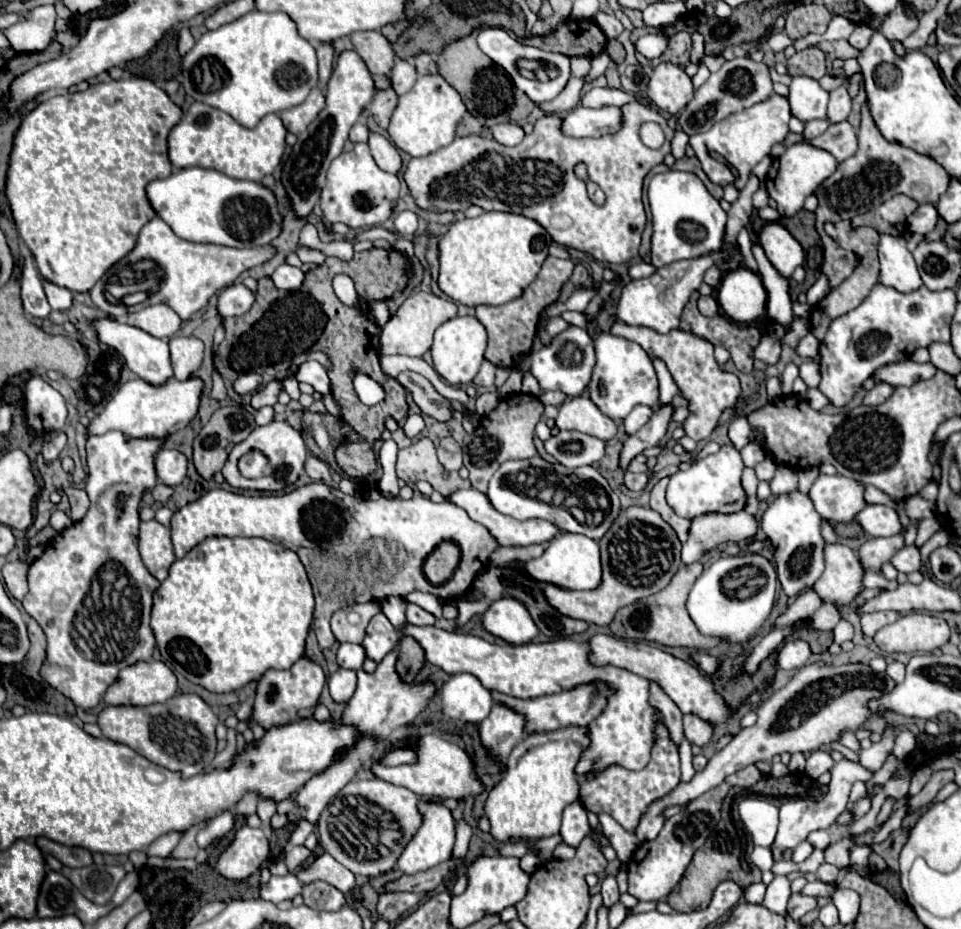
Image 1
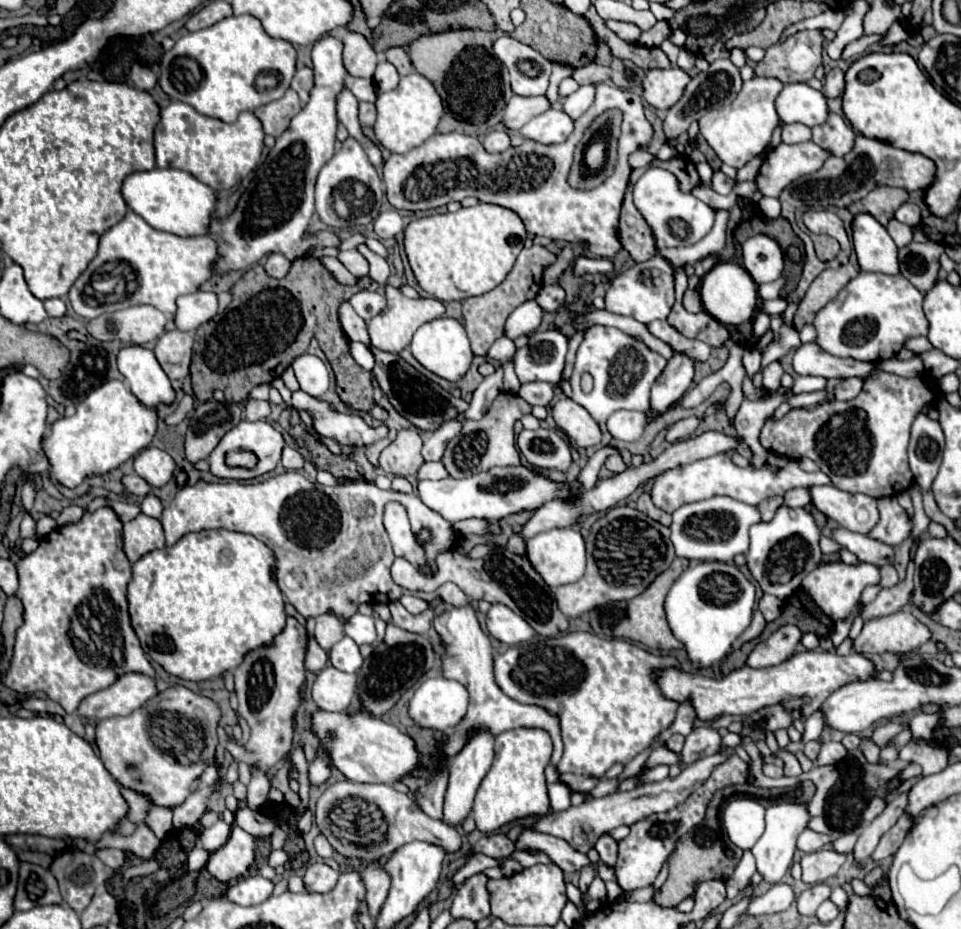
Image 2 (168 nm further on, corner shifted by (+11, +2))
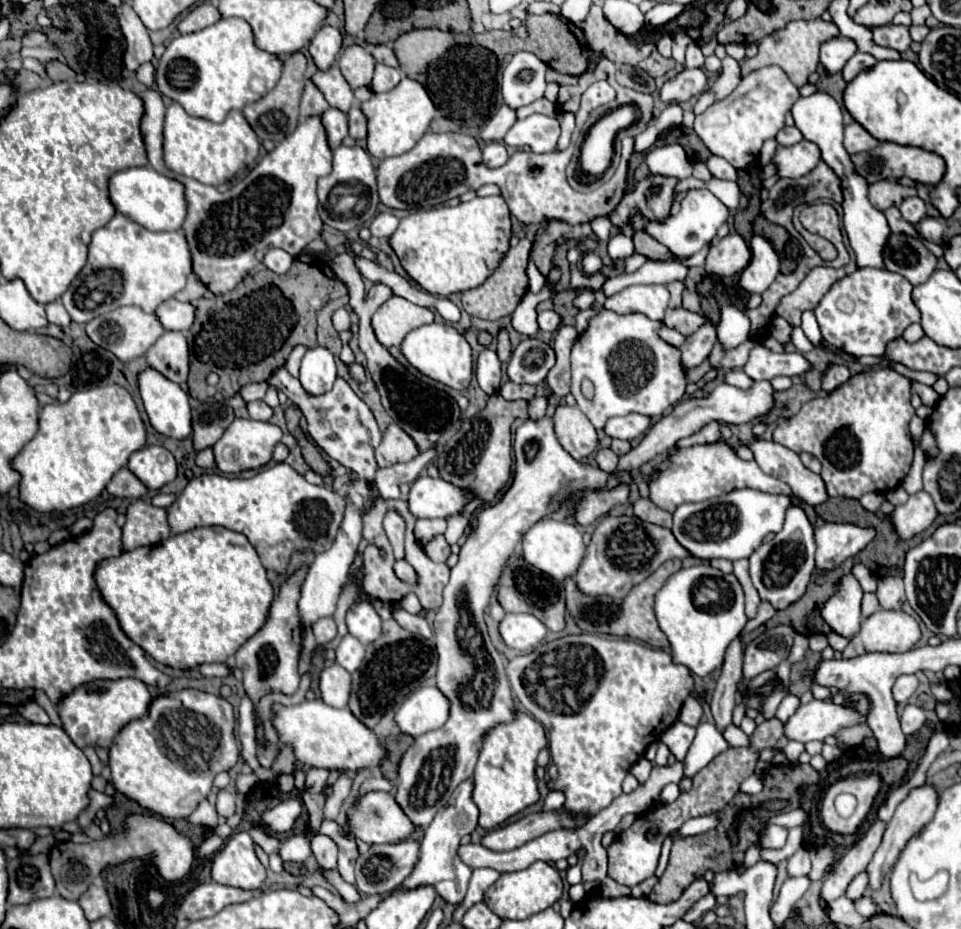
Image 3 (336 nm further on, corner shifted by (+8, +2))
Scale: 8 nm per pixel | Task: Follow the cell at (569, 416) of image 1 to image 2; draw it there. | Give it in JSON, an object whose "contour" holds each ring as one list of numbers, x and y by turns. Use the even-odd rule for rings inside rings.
{"contour":[[560,398,552,406,552,418,554,422,582,448,590,448,600,444,602,432,600,426,594,422,594,418,578,406,572,398]]}

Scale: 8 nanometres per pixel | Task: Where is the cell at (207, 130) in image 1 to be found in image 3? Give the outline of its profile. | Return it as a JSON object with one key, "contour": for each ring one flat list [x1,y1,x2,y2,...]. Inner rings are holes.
{"contour":[[173,102,165,114,163,128,165,166,177,174,189,176,207,186,221,186,225,180,233,180,245,174,257,160,259,138,243,118,241,110,227,114,225,122,215,124,205,118,189,116,181,104]]}

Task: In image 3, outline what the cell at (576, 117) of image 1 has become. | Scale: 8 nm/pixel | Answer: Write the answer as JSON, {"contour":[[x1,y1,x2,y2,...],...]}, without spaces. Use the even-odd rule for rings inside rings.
{"contour":[[531,114,525,120,515,122,505,134,503,142,507,146,529,146,535,154,553,152,559,140,559,120,549,118,545,114]]}

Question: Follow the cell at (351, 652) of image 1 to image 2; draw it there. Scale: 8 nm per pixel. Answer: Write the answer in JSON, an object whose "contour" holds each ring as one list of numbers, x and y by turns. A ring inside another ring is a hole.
{"contour":[[344,636,340,642,336,642,328,654,330,662,334,668,342,670,342,672,356,672,362,666,362,654,358,644]]}

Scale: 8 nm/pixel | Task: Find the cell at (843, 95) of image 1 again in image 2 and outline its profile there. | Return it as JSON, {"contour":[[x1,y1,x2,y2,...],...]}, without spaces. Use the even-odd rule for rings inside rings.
{"contour":[[832,70,826,74,824,78,824,90,822,94,832,100,832,98,840,98,844,92,844,72,842,70]]}

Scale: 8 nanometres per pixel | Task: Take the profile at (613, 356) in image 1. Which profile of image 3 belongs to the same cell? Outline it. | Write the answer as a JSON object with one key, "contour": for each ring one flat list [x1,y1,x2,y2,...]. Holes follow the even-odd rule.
{"contour":[[603,308,589,320,587,330,575,340,571,350,571,394,597,430,603,428,609,418,633,412,657,420,665,410,683,400,687,376,681,366,681,352,659,336,661,326,663,322,649,320,641,312,617,314],[583,378,589,378,595,386,593,400,583,398,581,394]]}

